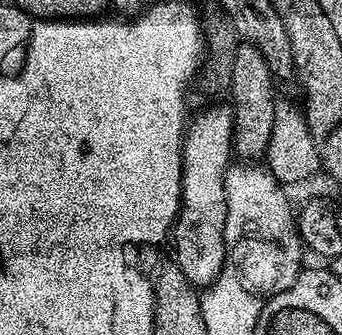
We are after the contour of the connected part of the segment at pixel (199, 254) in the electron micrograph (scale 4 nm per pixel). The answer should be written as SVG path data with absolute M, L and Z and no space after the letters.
M228 104L213 105L188 122L181 152L181 210L171 230L177 248L176 265L194 287L208 287L216 281L225 262L227 242L227 191L225 173L233 153L233 110Z

